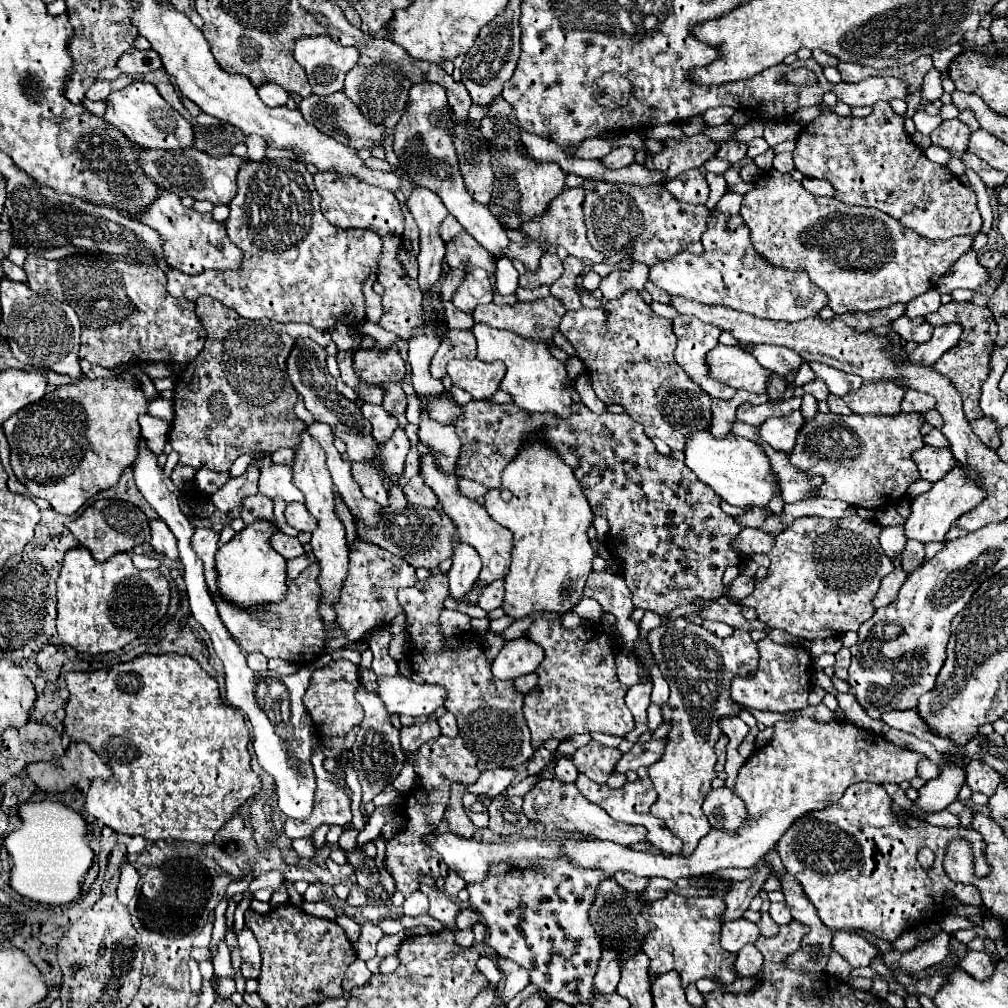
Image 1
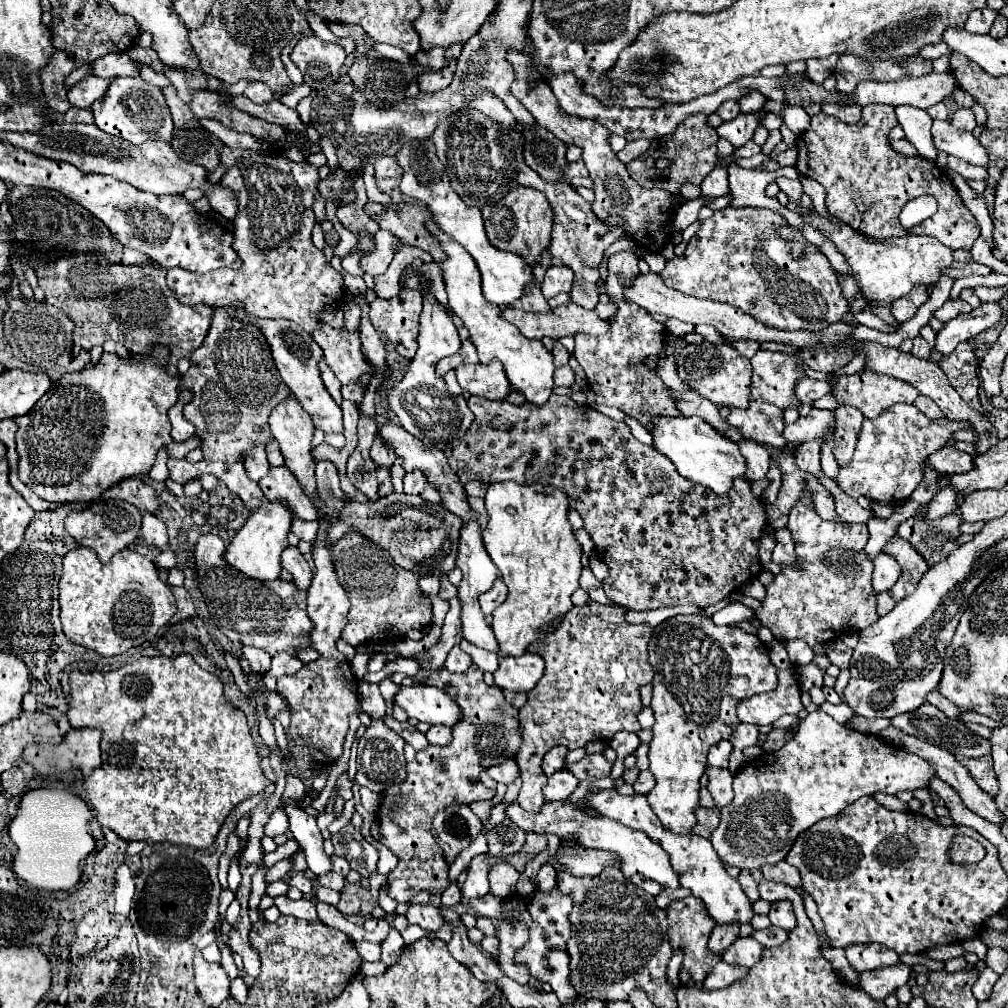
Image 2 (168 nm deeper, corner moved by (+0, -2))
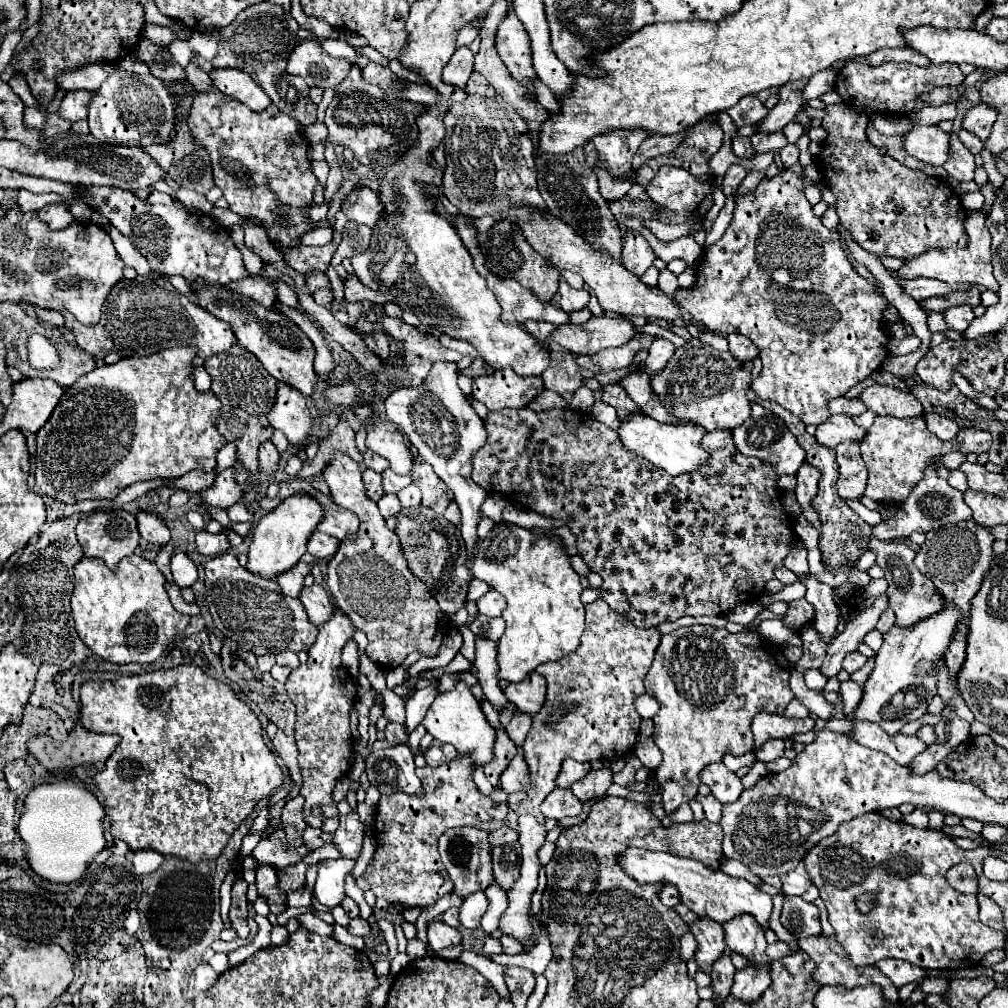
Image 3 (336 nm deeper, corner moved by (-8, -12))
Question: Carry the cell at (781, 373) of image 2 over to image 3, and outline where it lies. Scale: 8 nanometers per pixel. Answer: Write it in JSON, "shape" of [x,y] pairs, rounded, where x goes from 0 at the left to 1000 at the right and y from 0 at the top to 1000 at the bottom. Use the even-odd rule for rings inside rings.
{"shape":[[[775,169],[771,175],[767,177],[757,177],[753,181],[753,185],[743,190],[743,192],[733,192],[729,196],[729,208],[727,208],[727,216],[725,216],[725,222],[721,226],[721,230],[715,234],[715,238],[711,238],[707,244],[703,244],[697,252],[697,258],[693,260],[691,264],[691,280],[688,286],[674,286],[672,288],[672,298],[676,300],[676,304],[680,304],[686,313],[693,319],[697,319],[701,325],[705,327],[713,327],[713,329],[719,329],[719,331],[737,331],[741,333],[751,345],[753,345],[753,355],[757,359],[757,367],[755,367],[755,373],[745,381],[749,391],[755,395],[755,397],[769,397],[773,399],[777,405],[781,405],[785,411],[789,411],[791,415],[795,415],[801,423],[803,421],[816,421],[818,417],[822,417],[824,409],[820,405],[820,399],[824,395],[832,395],[832,393],[838,393],[842,389],[842,385],[846,385],[848,381],[852,381],[854,377],[858,377],[864,369],[868,369],[870,365],[874,365],[874,361],[878,359],[878,355],[882,353],[880,349],[880,339],[882,339],[882,333],[880,329],[876,327],[876,308],[882,304],[878,294],[868,288],[868,282],[866,280],[860,280],[856,278],[848,268],[846,264],[842,262],[836,246],[834,246],[834,234],[828,230],[828,228],[822,228],[816,224],[814,216],[807,212],[805,208],[805,202],[803,198],[799,196],[797,192],[799,188],[799,183],[797,183],[797,171],[789,171],[789,169]]]}

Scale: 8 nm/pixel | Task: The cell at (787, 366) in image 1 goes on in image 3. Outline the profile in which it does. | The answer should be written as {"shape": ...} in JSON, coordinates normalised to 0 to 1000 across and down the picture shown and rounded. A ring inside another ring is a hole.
{"shape":[[[828,395],[820,403],[824,411],[842,411],[842,413],[852,413],[860,407],[852,395]]]}

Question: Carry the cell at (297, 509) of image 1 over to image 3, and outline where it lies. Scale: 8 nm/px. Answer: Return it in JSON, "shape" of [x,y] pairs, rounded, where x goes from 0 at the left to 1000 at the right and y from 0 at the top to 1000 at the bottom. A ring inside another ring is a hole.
{"shape":[[[313,528],[305,540],[307,550],[314,554],[328,554],[334,548],[334,544],[336,544],[336,536],[326,530],[318,530],[318,528]]]}

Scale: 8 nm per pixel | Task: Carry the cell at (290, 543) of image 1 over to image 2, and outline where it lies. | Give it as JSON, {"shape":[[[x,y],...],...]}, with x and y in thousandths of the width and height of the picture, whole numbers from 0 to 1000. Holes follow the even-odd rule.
{"shape":[[[285,542],[279,550],[279,558],[281,558],[281,563],[291,569],[291,575],[295,577],[295,581],[305,585],[311,569],[309,569],[309,563],[307,563],[305,556],[301,554],[301,550],[293,542]]]}

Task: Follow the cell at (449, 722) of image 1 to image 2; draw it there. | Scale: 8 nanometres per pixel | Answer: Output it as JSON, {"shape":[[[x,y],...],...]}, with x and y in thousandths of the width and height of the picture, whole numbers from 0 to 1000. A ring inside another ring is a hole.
{"shape":[[[428,720],[426,726],[422,728],[426,738],[434,738],[434,740],[441,740],[447,736],[447,722],[445,720]]]}

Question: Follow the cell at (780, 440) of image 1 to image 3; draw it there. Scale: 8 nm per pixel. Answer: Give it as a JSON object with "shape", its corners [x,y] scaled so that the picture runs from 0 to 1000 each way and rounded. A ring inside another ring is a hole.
{"shape":[[[826,411],[820,419],[816,419],[814,423],[811,423],[811,438],[820,442],[820,444],[828,444],[830,440],[838,438],[838,437],[848,437],[854,438],[858,435],[860,427],[850,423],[846,419],[844,413],[840,411]]]}

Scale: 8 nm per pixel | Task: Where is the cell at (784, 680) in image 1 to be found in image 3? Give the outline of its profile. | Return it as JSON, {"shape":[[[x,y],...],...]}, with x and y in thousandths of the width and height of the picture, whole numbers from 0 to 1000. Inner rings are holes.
{"shape":[[[755,708],[749,710],[745,716],[745,724],[747,724],[747,732],[749,732],[749,742],[755,742],[761,734],[767,732],[779,732],[779,730],[787,730],[793,726],[803,726],[807,722],[807,714],[805,712],[797,712],[797,714],[779,714],[777,710],[763,710],[763,708]]]}

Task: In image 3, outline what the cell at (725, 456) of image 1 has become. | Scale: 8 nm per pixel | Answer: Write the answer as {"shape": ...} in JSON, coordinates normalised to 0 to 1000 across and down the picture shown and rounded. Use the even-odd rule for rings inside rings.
{"shape":[[[626,411],[620,417],[616,417],[612,433],[624,448],[644,456],[646,460],[664,468],[666,472],[674,472],[676,468],[689,468],[693,458],[699,458],[703,454],[701,448],[695,444],[695,433],[699,433],[699,427],[691,425],[689,421],[668,423],[668,421],[656,421],[638,411]]]}

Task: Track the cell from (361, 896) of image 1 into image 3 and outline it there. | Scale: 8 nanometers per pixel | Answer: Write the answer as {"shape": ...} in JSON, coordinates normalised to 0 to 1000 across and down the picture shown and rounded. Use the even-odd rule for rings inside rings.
{"shape":[[[352,911],[352,913],[346,915],[344,923],[346,923],[348,927],[352,927],[352,929],[364,929],[364,927],[368,925],[368,919],[366,919],[364,913],[360,913],[360,911]]]}

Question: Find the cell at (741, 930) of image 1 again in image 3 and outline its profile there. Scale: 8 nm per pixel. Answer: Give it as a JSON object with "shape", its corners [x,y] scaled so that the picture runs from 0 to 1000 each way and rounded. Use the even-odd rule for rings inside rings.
{"shape":[[[737,960],[729,966],[729,976],[725,986],[735,994],[745,996],[755,990],[755,986],[763,980],[763,976],[765,968],[761,964],[751,964],[749,960]]]}

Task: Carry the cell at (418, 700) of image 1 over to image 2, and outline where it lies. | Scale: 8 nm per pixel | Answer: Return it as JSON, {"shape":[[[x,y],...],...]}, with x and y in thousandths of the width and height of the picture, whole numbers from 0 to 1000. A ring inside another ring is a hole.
{"shape":[[[396,681],[392,688],[392,698],[396,698],[404,710],[410,710],[424,718],[441,718],[449,720],[455,714],[455,700],[432,681]]]}

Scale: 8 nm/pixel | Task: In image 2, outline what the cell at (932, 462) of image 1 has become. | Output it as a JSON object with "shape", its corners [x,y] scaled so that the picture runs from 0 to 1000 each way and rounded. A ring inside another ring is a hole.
{"shape":[[[939,442],[926,448],[918,456],[918,464],[934,468],[934,470],[951,470],[965,464],[965,452],[961,452],[959,448],[951,448],[945,442]]]}

